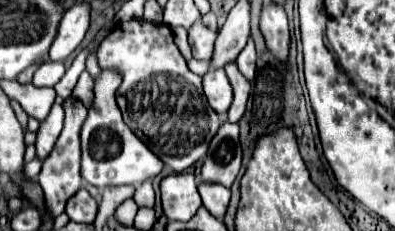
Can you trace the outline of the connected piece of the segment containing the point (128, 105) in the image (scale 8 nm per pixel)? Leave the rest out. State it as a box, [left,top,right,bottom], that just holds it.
[97,20,223,172]

